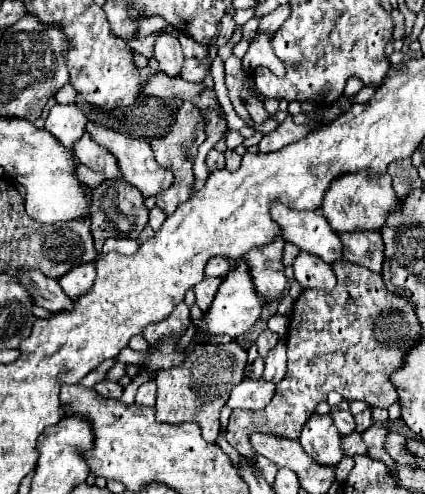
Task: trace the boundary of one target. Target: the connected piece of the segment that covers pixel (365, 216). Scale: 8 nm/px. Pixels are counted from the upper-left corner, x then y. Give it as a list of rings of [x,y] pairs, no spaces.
[[[369,171],[365,173],[345,173],[337,177],[335,185],[329,185],[329,191],[323,197],[321,213],[331,225],[333,231],[379,231],[383,227],[385,217],[389,211],[397,209],[399,199],[395,197],[395,191],[391,189],[391,177],[387,175],[373,175]]]

